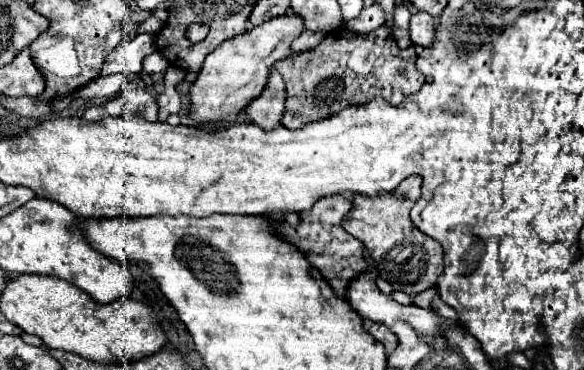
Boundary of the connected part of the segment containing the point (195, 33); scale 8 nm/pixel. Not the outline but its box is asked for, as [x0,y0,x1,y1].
[186,22,208,44]

